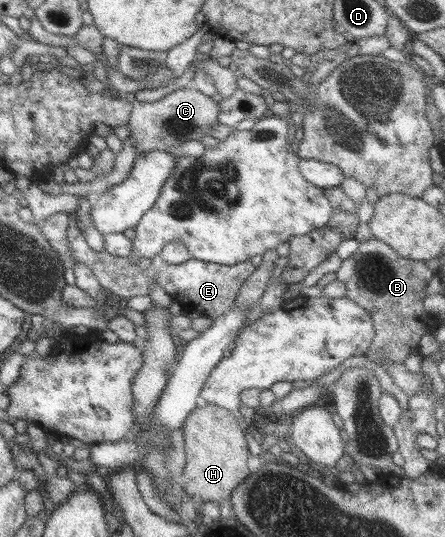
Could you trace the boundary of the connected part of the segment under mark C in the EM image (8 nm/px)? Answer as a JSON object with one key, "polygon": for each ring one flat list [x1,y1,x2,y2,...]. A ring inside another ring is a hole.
{"polygon":[[186,86,173,90,157,101,140,102,135,99,125,124,129,136,133,138,134,156,151,150,168,152,171,146,177,147,187,140,199,140,201,136,209,135,209,127,219,122,217,103,221,98,221,96,216,98,205,96]]}

